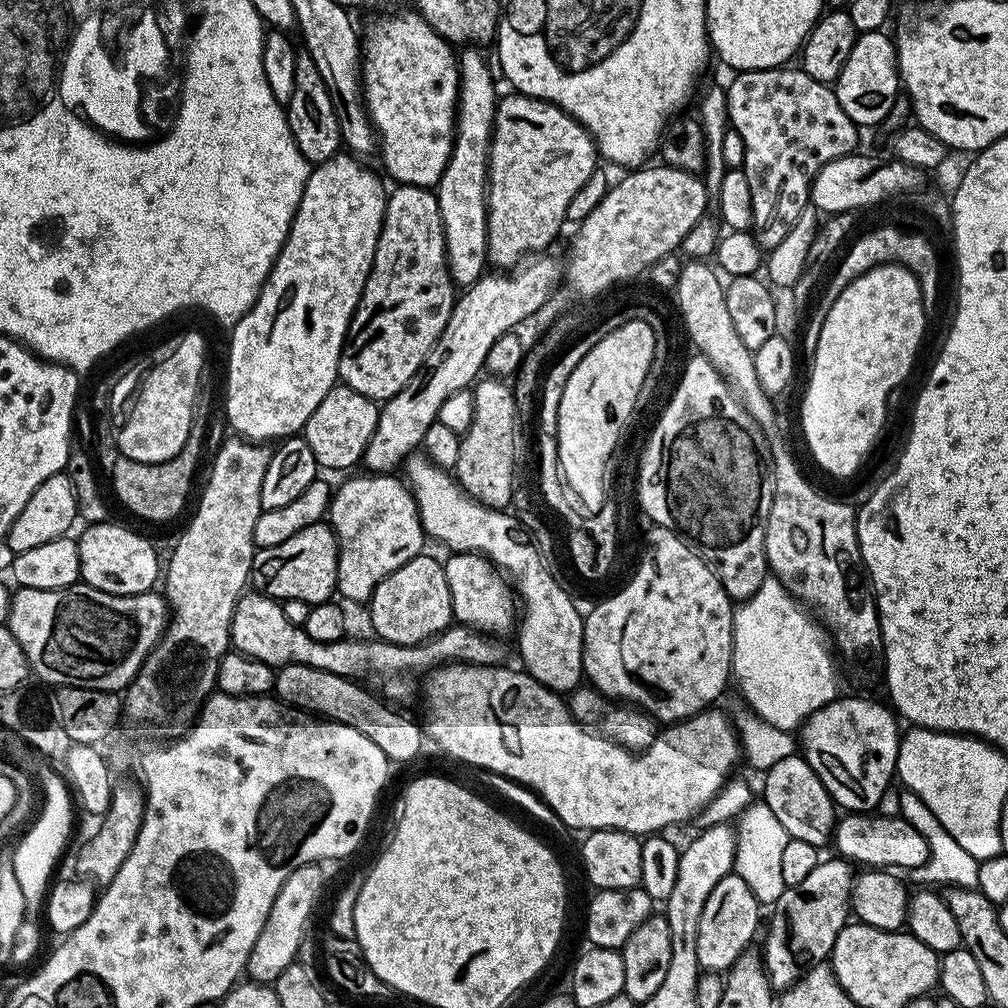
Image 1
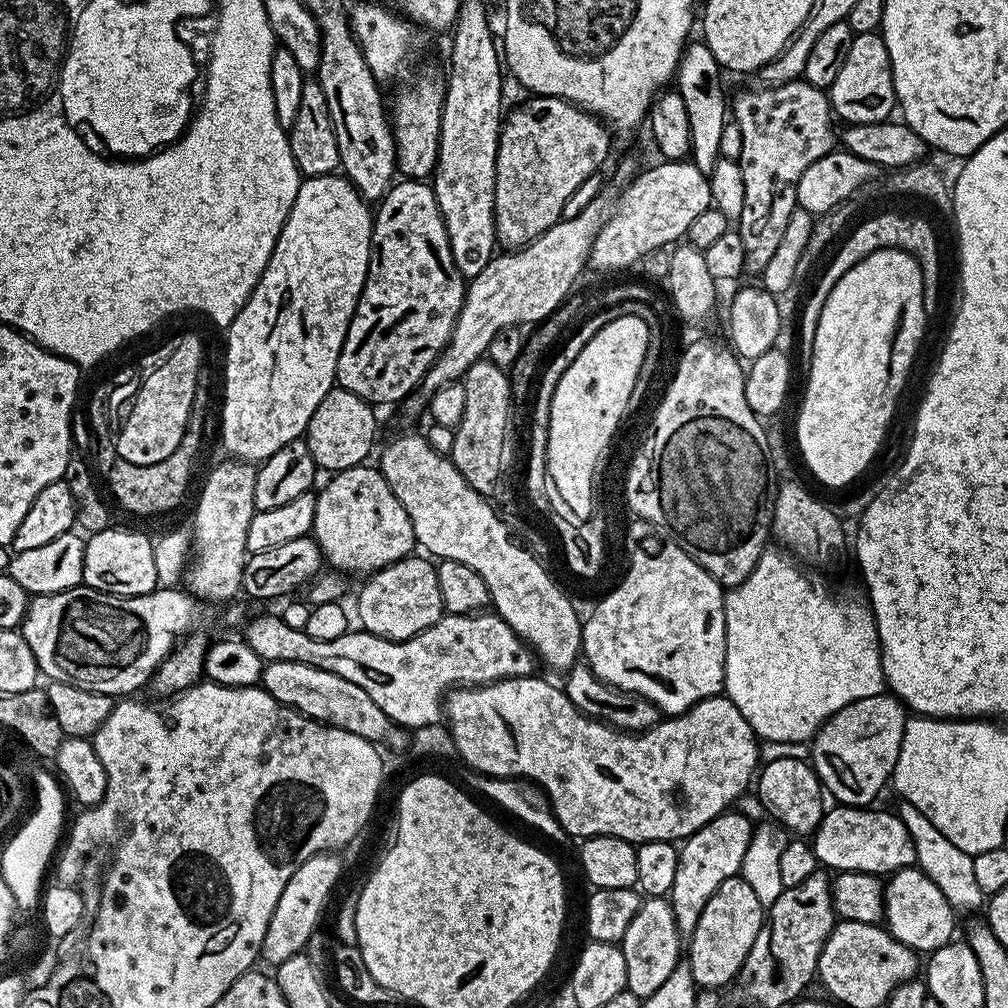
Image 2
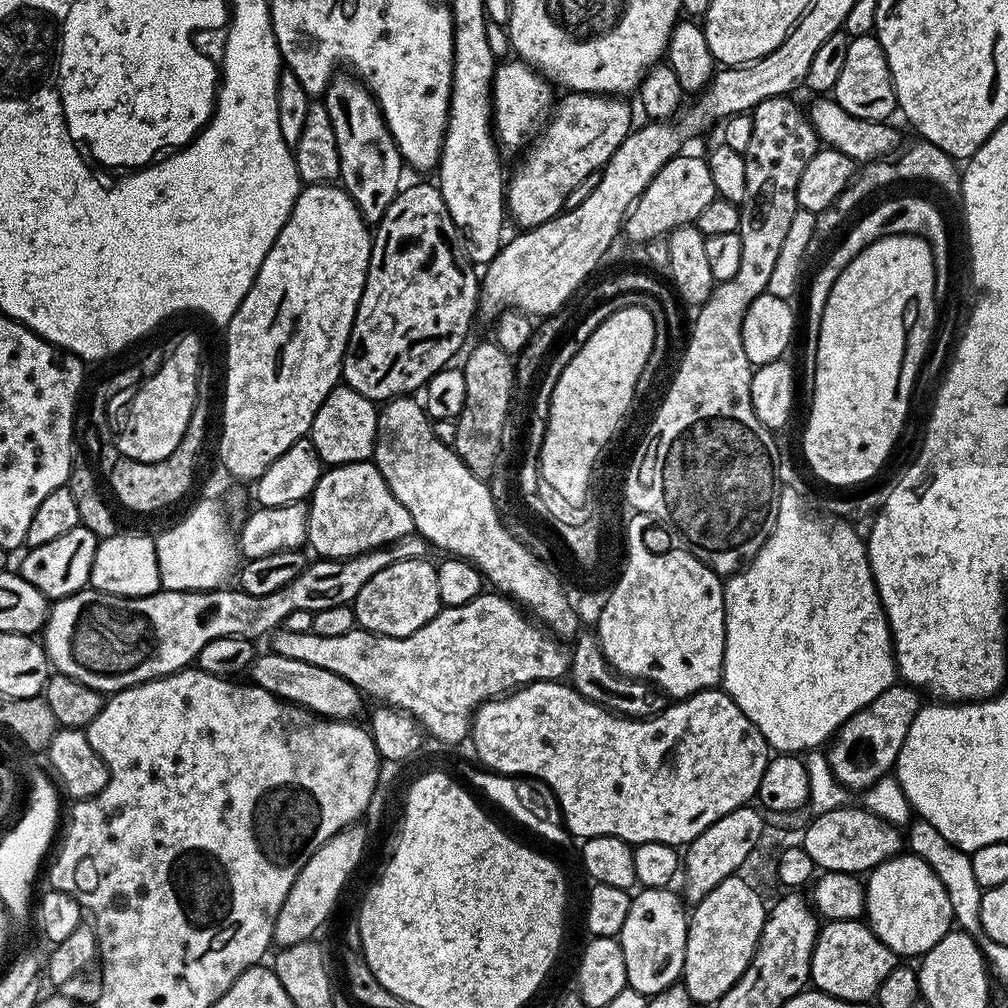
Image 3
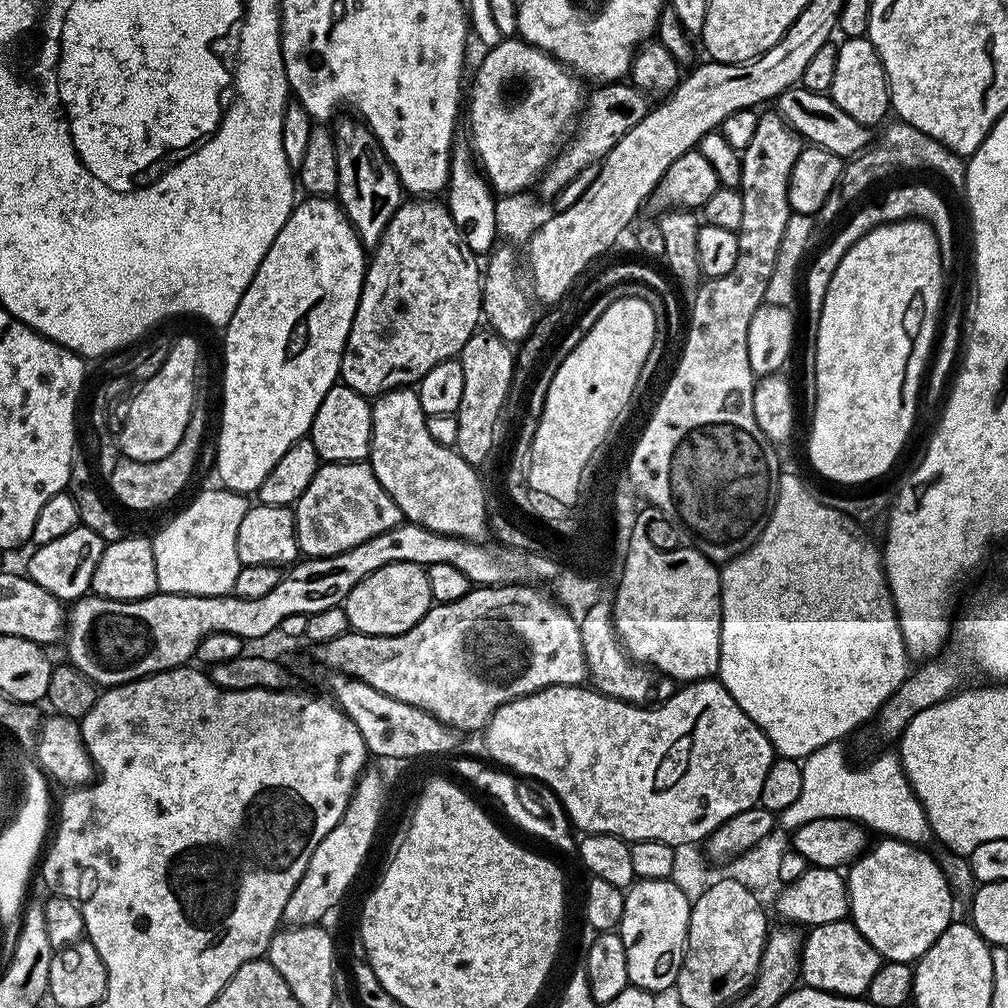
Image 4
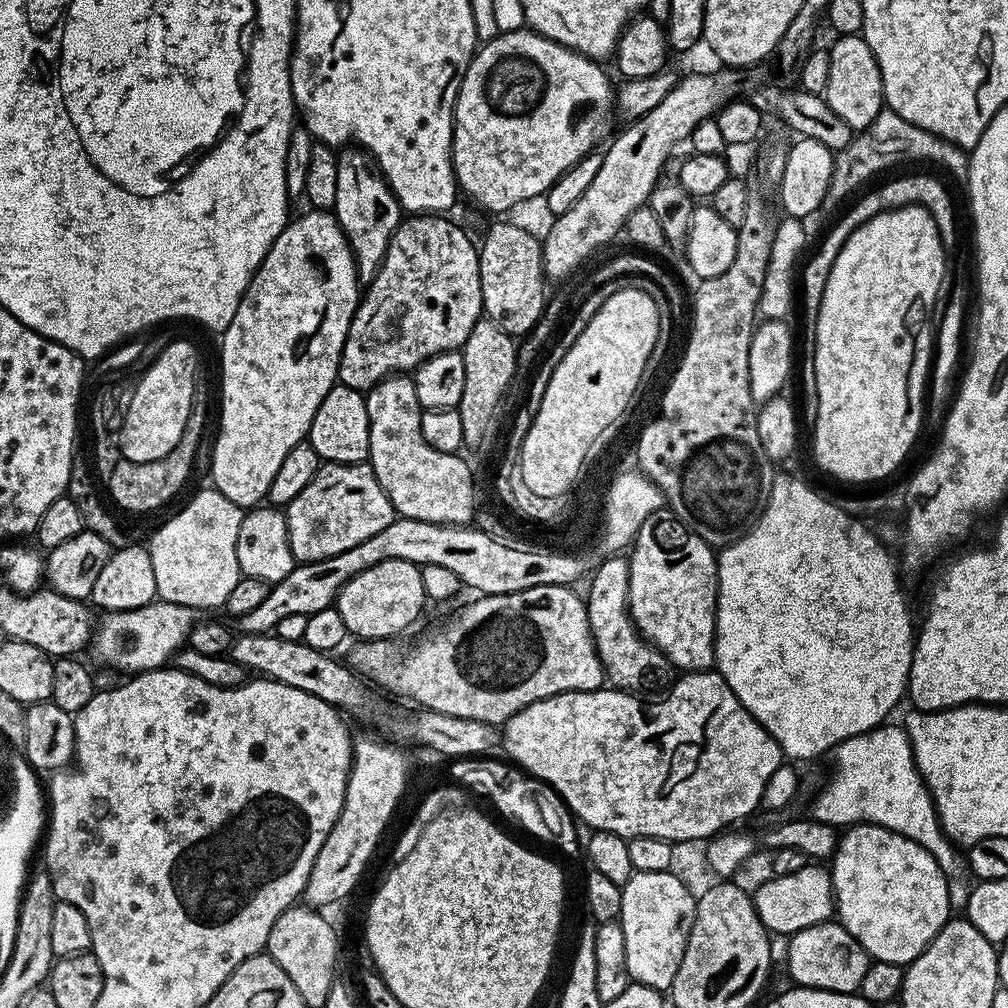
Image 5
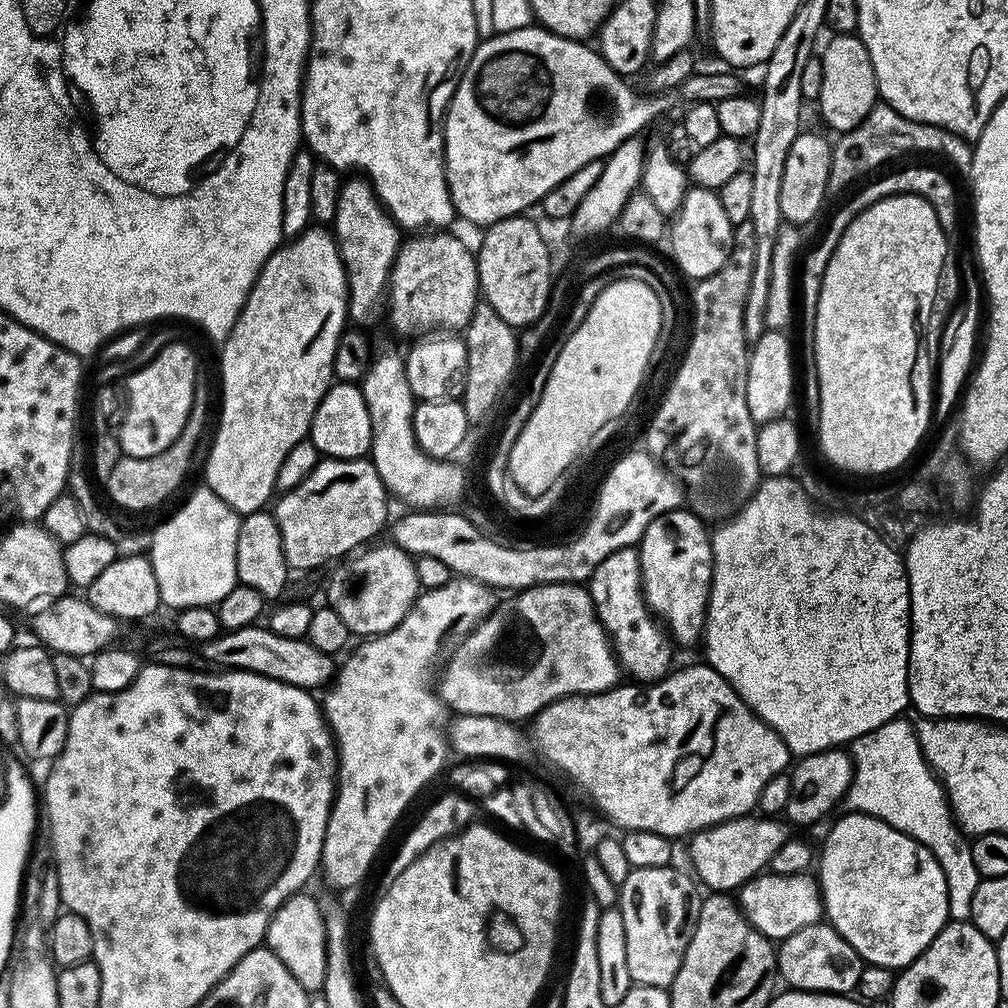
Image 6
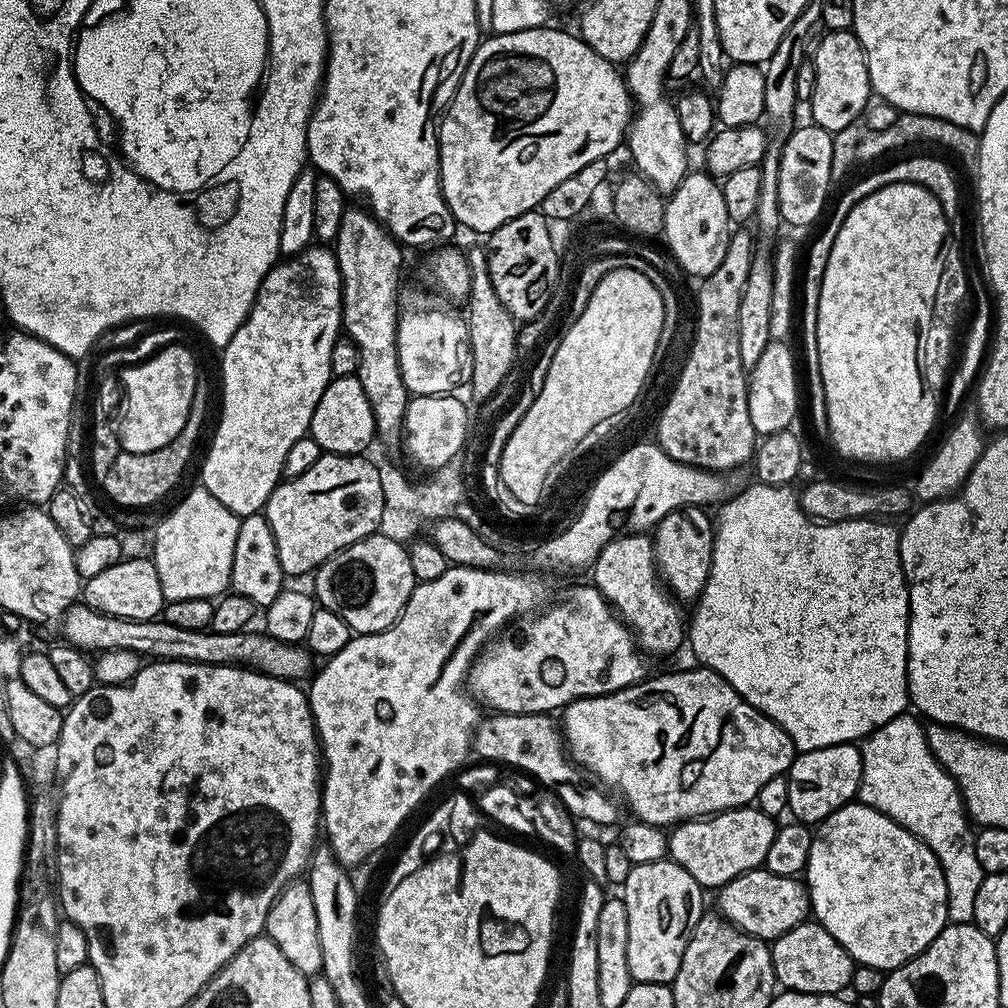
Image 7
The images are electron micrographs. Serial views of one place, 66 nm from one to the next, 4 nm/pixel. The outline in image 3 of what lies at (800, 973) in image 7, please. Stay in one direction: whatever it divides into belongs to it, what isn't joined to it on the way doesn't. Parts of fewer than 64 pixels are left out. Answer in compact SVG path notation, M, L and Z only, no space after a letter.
M863 919L829 920L816 934L810 962L810 984L817 992L860 1006L863 1000L871 1001L875 997L886 976L897 966L896 953L873 934Z

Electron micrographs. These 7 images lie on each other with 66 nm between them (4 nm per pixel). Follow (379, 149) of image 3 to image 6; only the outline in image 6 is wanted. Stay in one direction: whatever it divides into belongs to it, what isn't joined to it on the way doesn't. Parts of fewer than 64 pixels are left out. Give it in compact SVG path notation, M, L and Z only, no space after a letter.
M348 178L340 185L338 210L330 231L336 237L336 249L340 252L348 283L348 320L356 326L378 323L386 312L388 279L402 243L400 225L392 219L367 179Z

